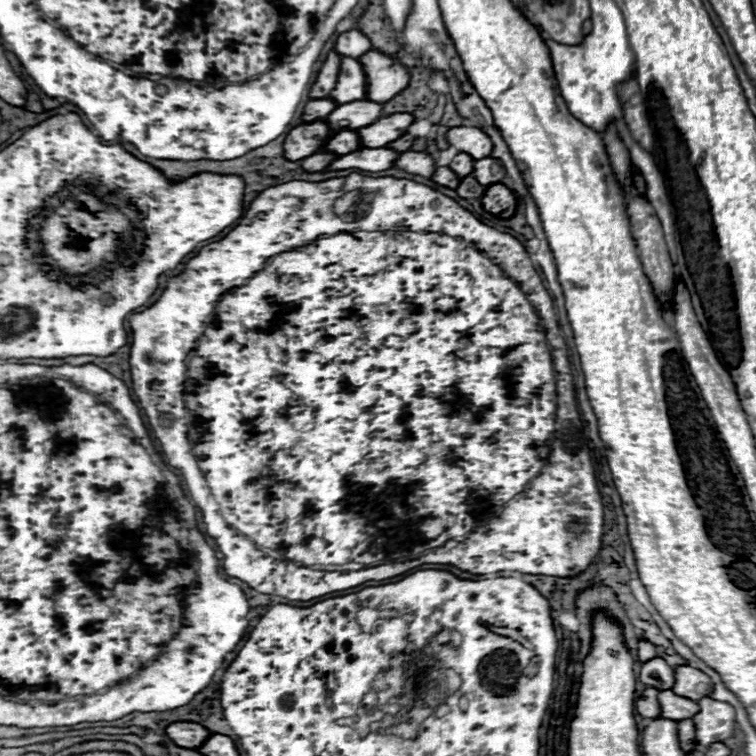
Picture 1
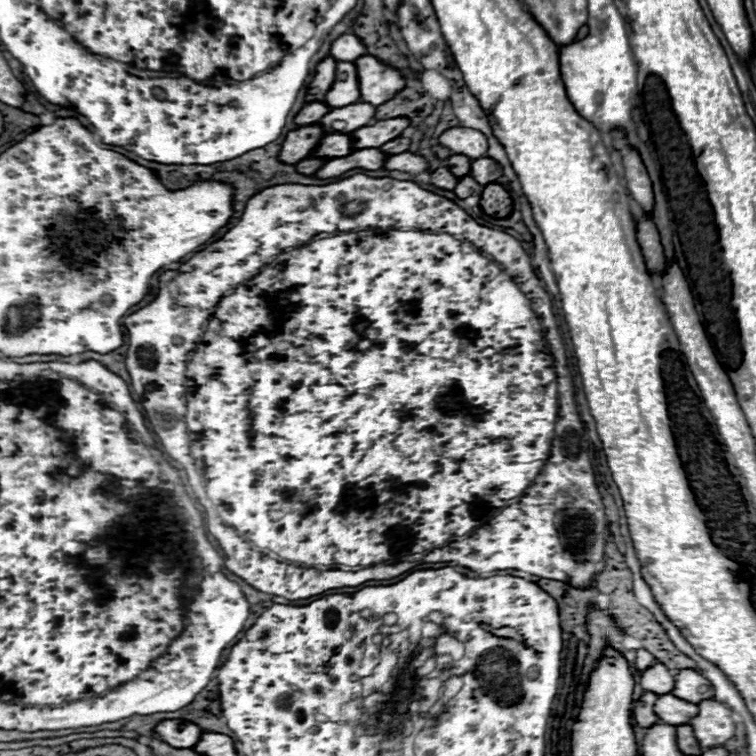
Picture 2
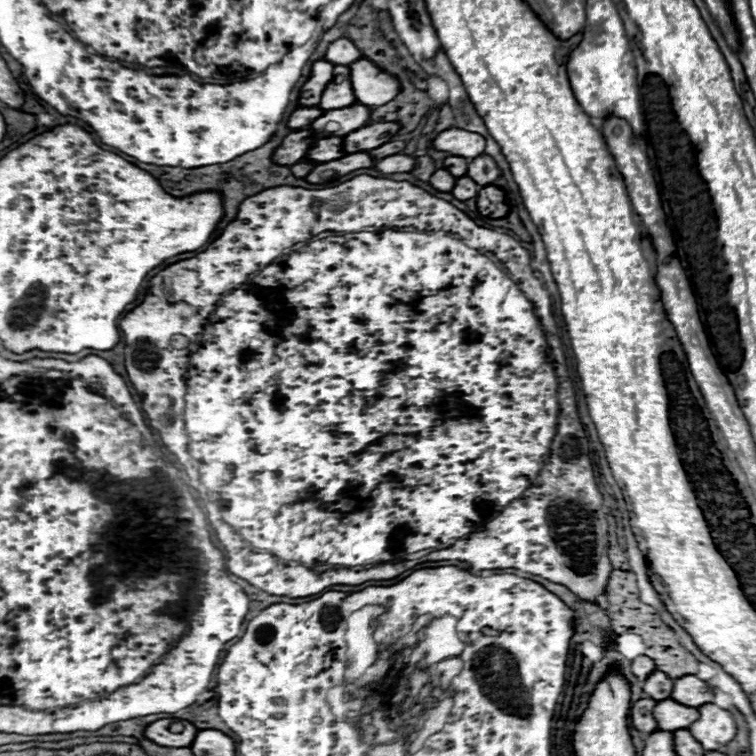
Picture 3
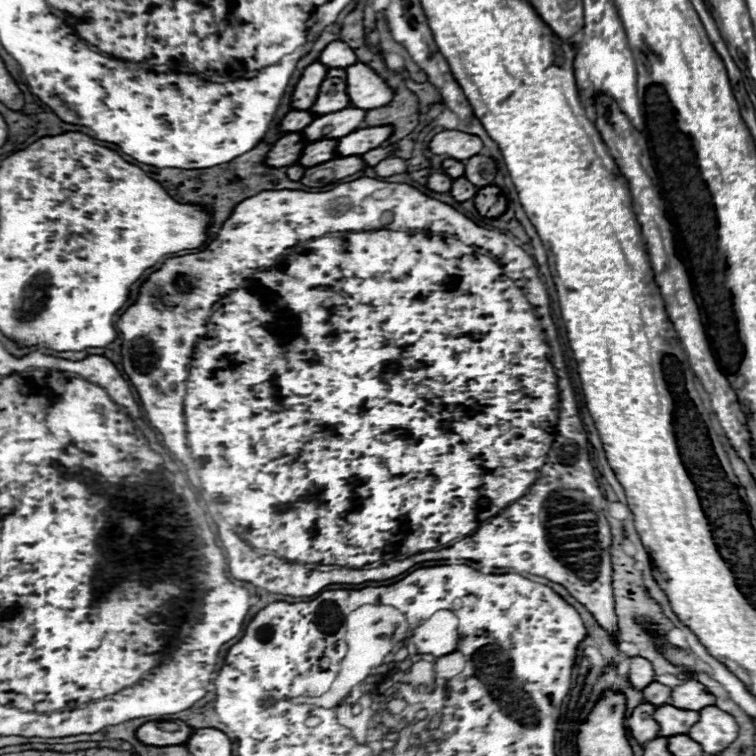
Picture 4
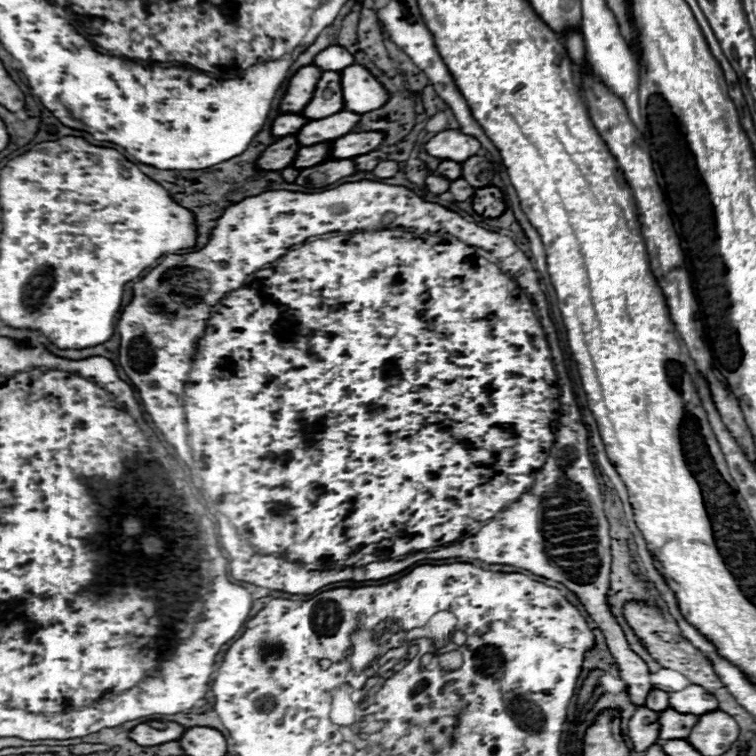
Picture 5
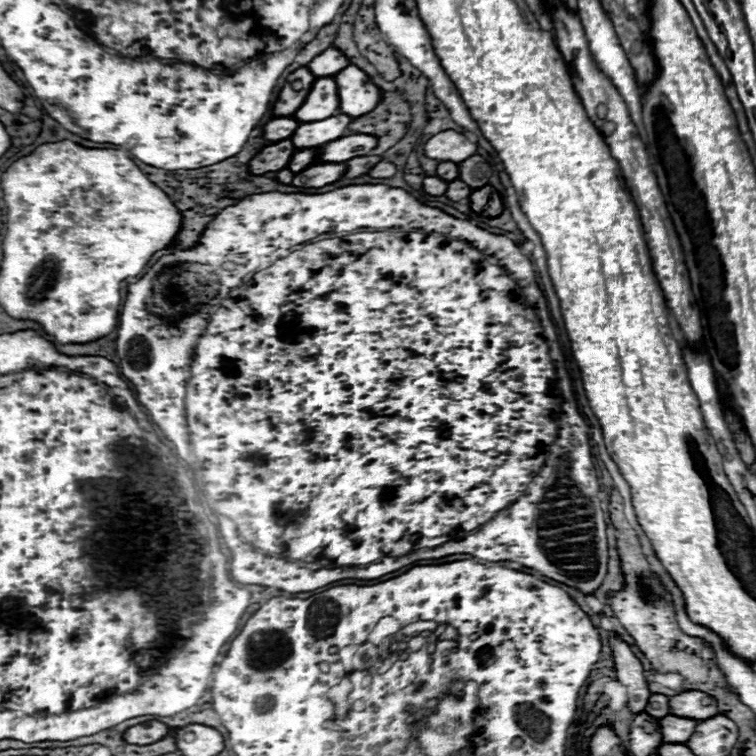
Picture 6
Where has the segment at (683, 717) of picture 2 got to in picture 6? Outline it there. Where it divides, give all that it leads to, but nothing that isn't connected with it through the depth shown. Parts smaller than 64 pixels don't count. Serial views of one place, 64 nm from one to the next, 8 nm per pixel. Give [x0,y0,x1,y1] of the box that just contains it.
[660,714,698,744]

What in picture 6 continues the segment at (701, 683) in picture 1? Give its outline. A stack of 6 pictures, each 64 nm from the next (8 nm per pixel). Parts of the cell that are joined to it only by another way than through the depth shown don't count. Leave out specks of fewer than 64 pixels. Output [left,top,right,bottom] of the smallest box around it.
[670,690,718,720]

